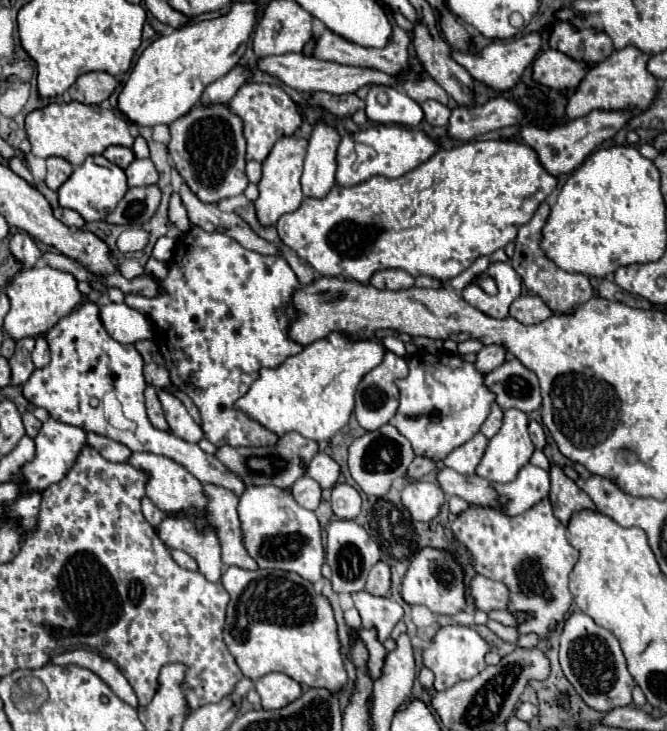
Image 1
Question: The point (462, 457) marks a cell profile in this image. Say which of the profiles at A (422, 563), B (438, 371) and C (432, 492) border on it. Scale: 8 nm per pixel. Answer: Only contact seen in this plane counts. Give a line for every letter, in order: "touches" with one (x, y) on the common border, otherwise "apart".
A: apart
B: touches (460, 446)
C: apart

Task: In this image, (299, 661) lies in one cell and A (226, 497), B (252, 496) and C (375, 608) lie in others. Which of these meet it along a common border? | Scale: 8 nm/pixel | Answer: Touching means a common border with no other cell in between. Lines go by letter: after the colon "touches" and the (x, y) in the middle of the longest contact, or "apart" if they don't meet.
A: touches (241, 567)
B: touches (290, 571)
C: apart

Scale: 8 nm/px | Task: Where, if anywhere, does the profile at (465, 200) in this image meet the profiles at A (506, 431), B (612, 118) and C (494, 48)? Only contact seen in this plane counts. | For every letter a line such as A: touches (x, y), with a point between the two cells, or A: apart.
A: apart
B: touches (538, 160)
C: apart

